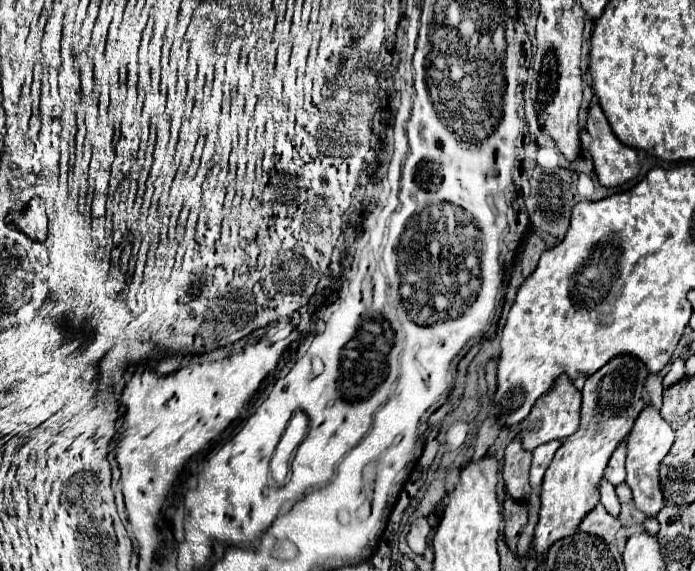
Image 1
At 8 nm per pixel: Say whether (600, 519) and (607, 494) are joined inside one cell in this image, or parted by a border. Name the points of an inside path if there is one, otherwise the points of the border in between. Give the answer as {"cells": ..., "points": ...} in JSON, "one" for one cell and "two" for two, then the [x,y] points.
{"cells":"two","points":[[599,503],[602,503],[602,506],[612,516],[620,517]]}

